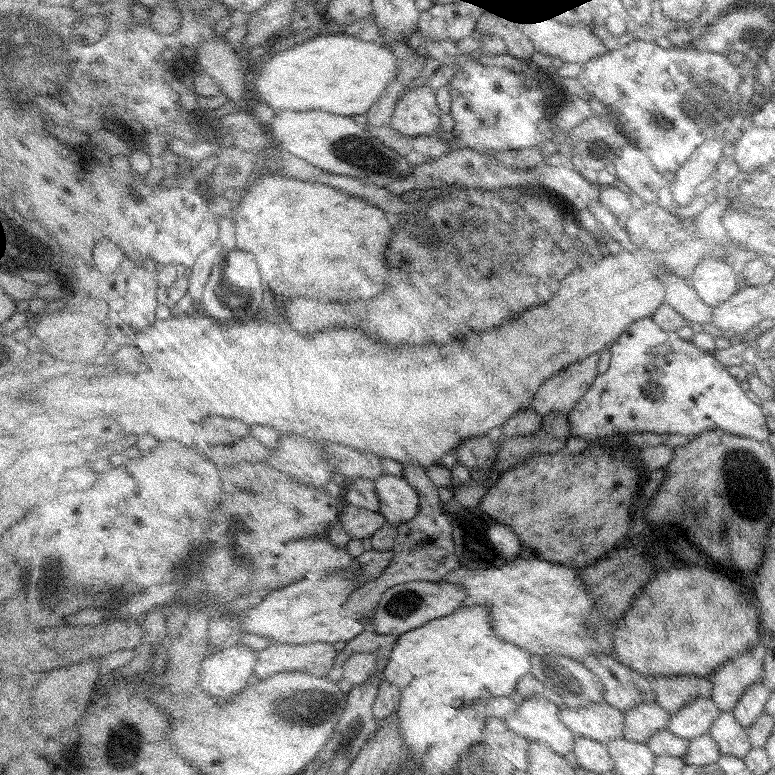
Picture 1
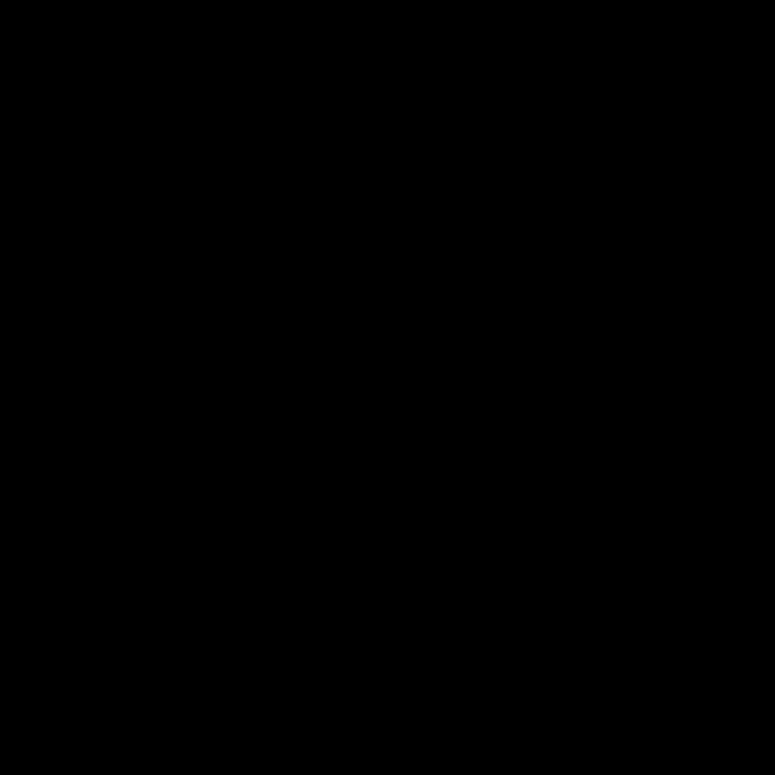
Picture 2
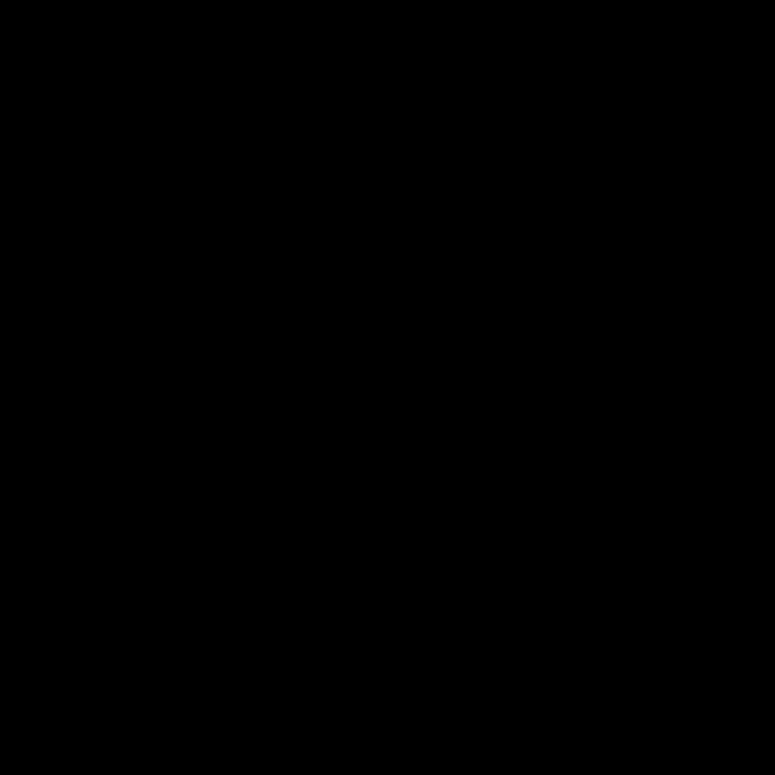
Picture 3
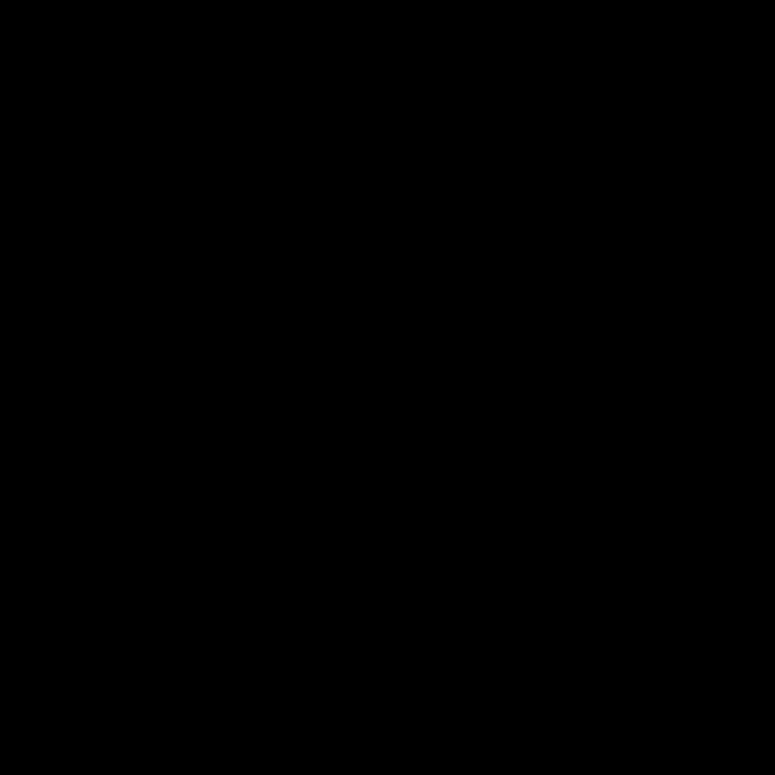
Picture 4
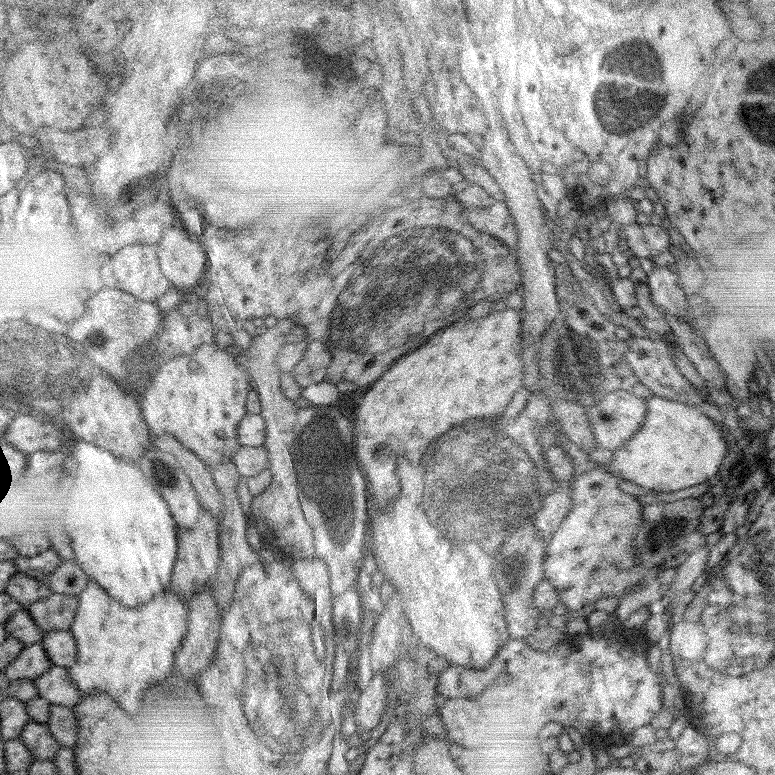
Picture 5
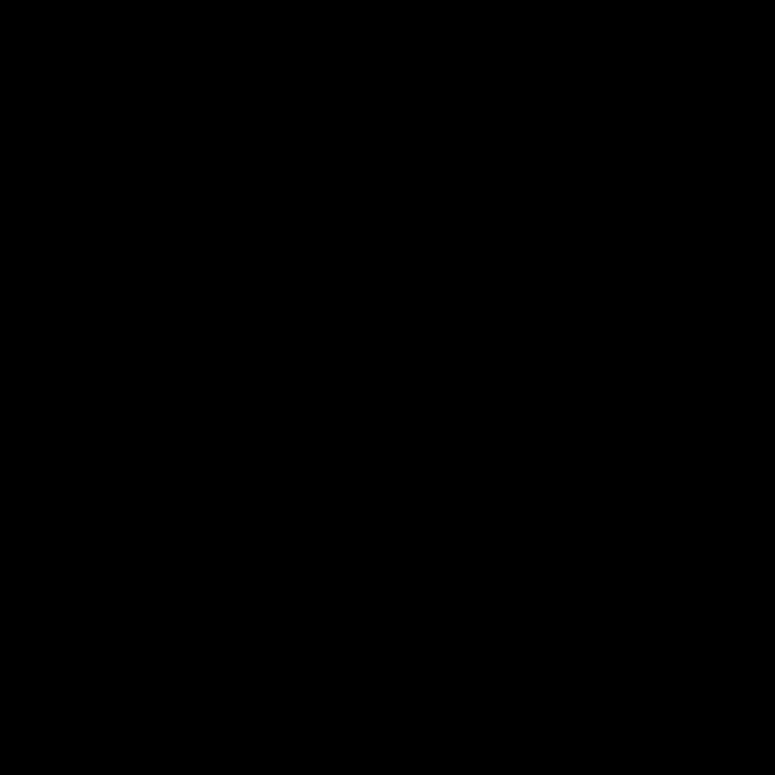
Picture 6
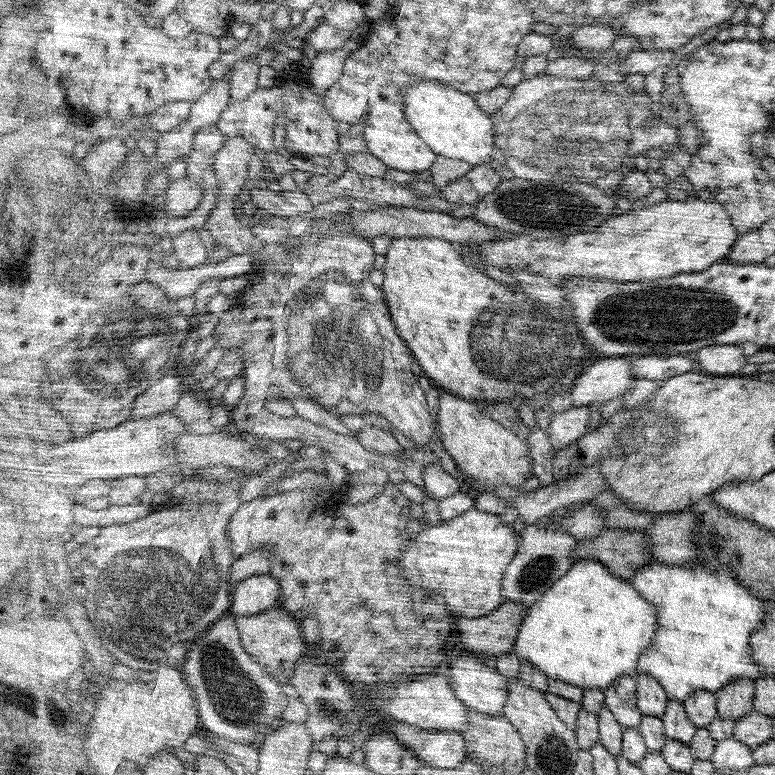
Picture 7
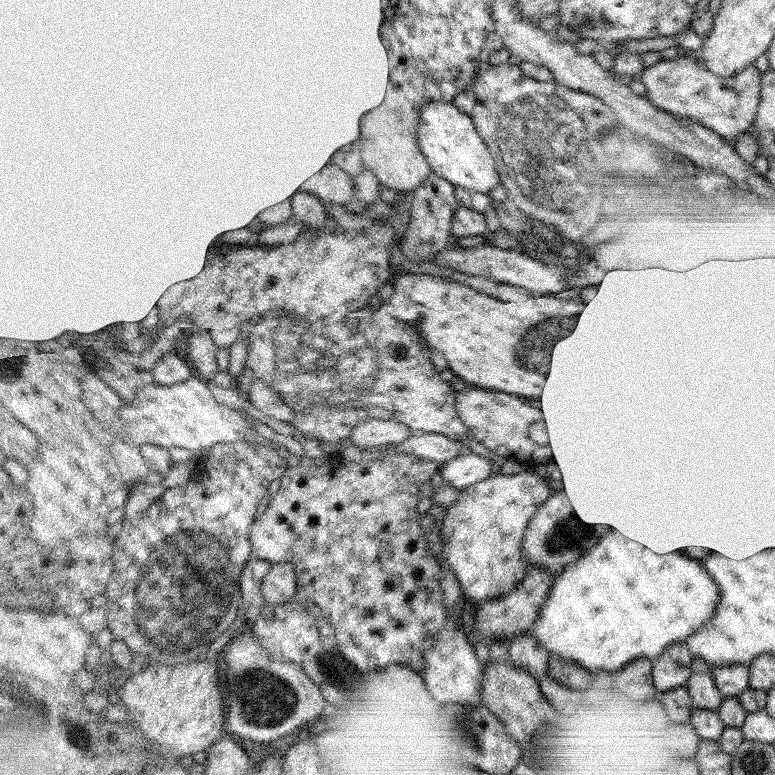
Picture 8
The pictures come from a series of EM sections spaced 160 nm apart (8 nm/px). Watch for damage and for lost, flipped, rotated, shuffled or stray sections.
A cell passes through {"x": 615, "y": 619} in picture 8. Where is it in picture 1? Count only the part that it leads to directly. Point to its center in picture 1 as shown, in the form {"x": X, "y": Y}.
{"x": 451, "y": 660}

